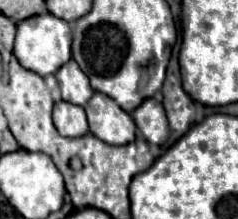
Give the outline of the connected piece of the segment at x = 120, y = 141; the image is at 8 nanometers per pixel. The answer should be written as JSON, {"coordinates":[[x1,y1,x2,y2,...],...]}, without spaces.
{"coordinates":[[95,93,85,105,89,131,109,143,109,145,127,145,135,141,135,123,129,113,125,113,111,97]]}

